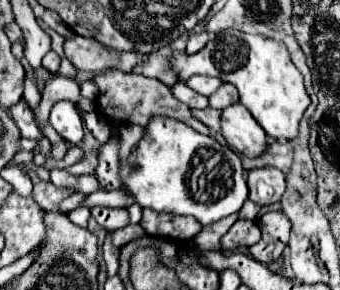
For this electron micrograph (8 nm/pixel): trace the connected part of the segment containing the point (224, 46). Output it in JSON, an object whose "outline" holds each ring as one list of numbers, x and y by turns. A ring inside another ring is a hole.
{"outline":[[225,31,215,35,205,49,195,55,175,55,171,65,181,79,187,75,213,75,221,81,233,83,239,91,239,101,253,113,255,121,273,139,295,139,299,121,309,105,303,75,291,63,283,43,271,41,259,35,247,35,239,31]]}

